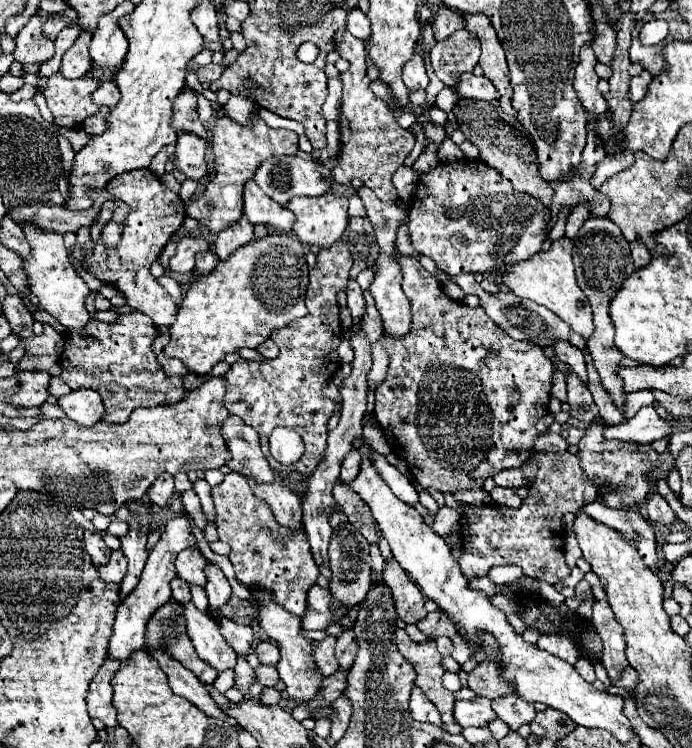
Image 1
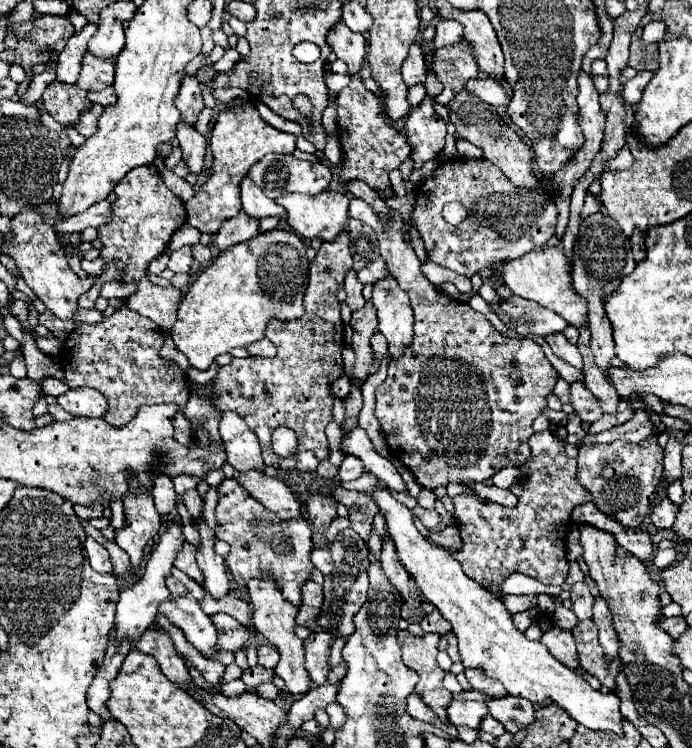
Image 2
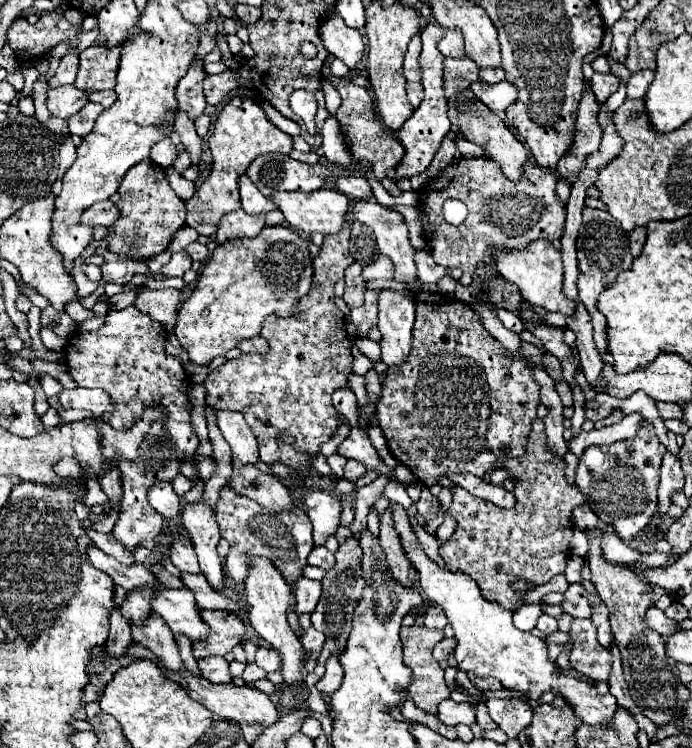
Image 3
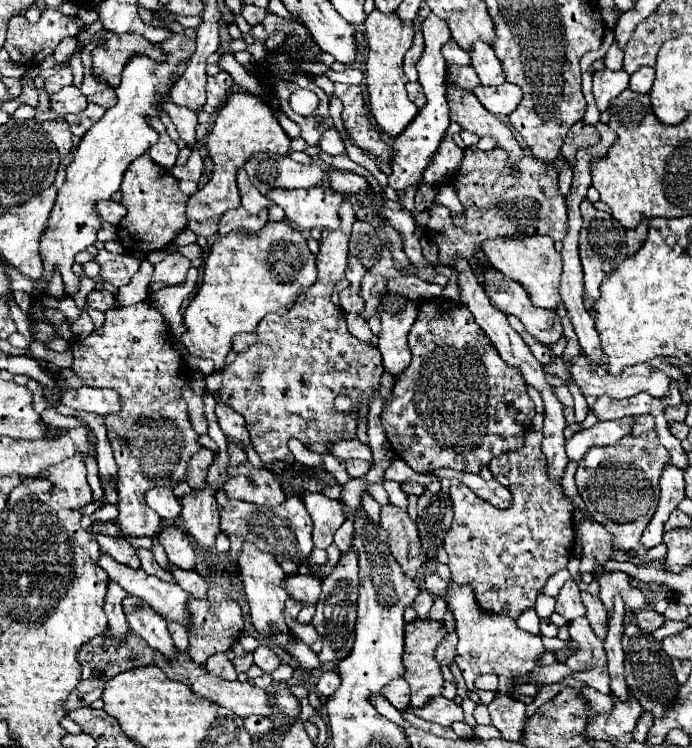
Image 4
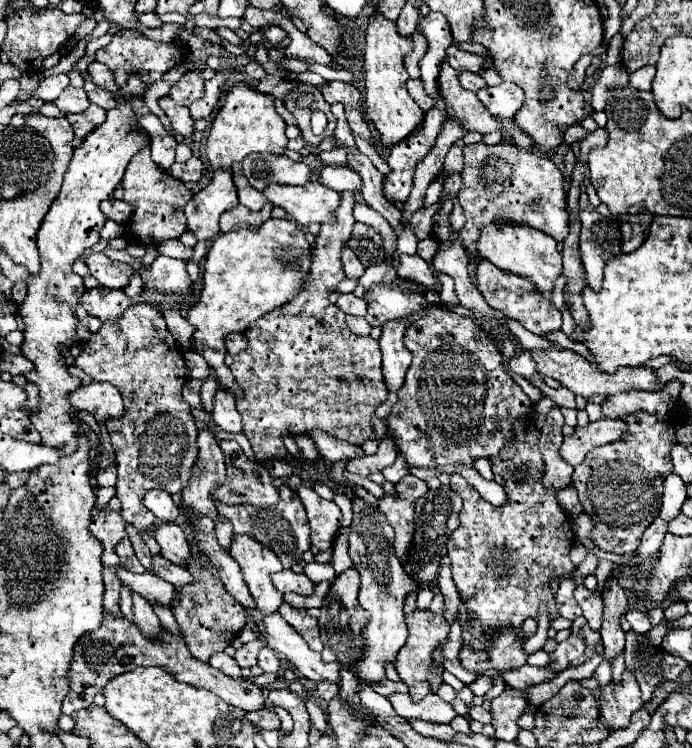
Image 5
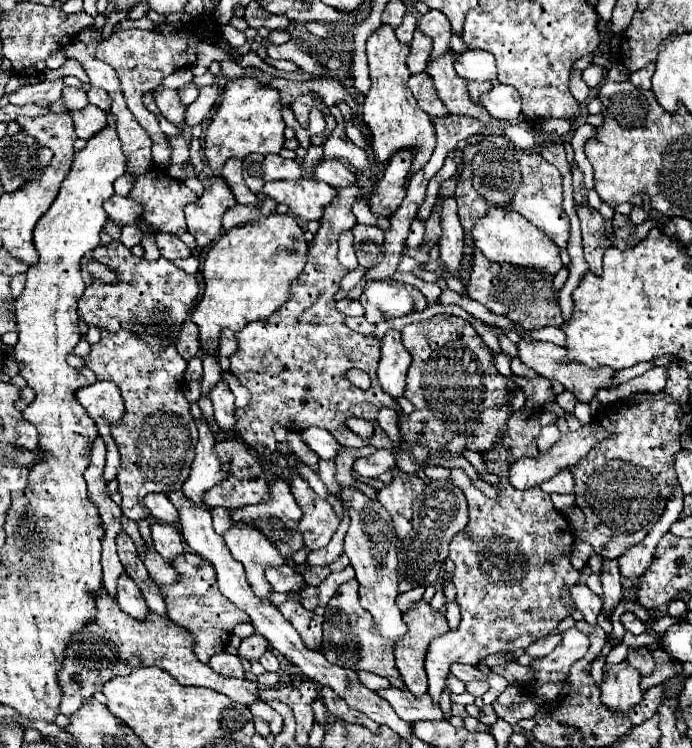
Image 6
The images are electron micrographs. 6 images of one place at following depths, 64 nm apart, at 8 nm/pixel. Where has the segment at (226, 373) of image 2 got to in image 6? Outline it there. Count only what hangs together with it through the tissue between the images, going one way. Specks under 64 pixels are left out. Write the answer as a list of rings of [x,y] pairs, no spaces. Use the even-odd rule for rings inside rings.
[[[360,180],[356,182],[358,184],[350,184],[348,188],[338,188],[336,200],[332,200],[332,204],[328,204],[328,208],[324,210],[320,230],[314,234],[314,240],[308,242],[308,264],[304,272],[292,282],[288,300],[266,320],[252,322],[236,332],[238,350],[230,356],[230,372],[252,394],[250,404],[236,410],[236,432],[250,448],[264,446],[274,452],[276,440],[272,424],[280,424],[292,432],[322,424],[322,428],[332,432],[340,440],[340,444],[356,448],[362,448],[366,444],[378,450],[392,450],[396,466],[404,472],[416,474],[420,470],[420,464],[412,460],[404,438],[400,438],[398,446],[394,446],[394,442],[376,422],[376,414],[384,406],[400,412],[398,402],[384,394],[378,384],[376,366],[380,360],[380,340],[352,332],[344,324],[344,316],[334,306],[334,294],[340,290],[340,280],[348,272],[336,258],[338,236],[348,228],[354,228],[356,224],[352,204],[360,196]],[[350,368],[366,370],[372,378],[372,386],[368,390],[352,386],[346,378],[346,372]],[[348,416],[370,420],[376,426],[374,436],[364,442],[354,432],[350,432],[344,426]]]

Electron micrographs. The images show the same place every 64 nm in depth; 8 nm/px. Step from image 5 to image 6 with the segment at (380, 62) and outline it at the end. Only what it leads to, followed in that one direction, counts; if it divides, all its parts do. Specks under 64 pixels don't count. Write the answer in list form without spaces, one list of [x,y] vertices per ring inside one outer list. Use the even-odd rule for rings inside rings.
[[[380,26],[380,28],[368,38],[368,42],[366,42],[366,54],[368,54],[368,66],[370,66],[372,88],[370,88],[370,94],[366,96],[364,106],[362,106],[362,120],[364,120],[364,124],[370,128],[370,136],[372,136],[372,158],[374,158],[374,162],[378,162],[378,164],[388,164],[390,156],[394,156],[396,152],[400,152],[400,150],[404,150],[404,148],[412,148],[414,158],[412,158],[412,168],[410,168],[410,174],[408,174],[408,178],[410,178],[412,174],[416,174],[418,170],[422,170],[424,164],[430,160],[430,156],[432,156],[432,152],[434,152],[434,146],[436,146],[436,132],[434,132],[434,126],[432,126],[432,122],[430,122],[430,116],[424,114],[424,112],[420,110],[420,106],[416,104],[416,100],[414,100],[414,96],[412,96],[412,90],[406,86],[406,82],[408,82],[408,78],[410,78],[410,72],[408,72],[408,66],[406,66],[406,56],[408,56],[408,52],[410,52],[410,48],[408,48],[406,44],[400,44],[400,42],[396,40],[396,36],[394,36],[394,32],[392,32],[390,26]]]

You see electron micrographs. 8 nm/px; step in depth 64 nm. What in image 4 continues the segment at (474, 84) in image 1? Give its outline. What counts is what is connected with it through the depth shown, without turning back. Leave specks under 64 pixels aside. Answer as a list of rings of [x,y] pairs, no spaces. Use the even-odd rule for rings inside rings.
[[[504,82],[502,86],[478,86],[474,88],[476,98],[484,104],[484,108],[496,116],[508,116],[512,114],[522,98],[522,90],[516,84]]]

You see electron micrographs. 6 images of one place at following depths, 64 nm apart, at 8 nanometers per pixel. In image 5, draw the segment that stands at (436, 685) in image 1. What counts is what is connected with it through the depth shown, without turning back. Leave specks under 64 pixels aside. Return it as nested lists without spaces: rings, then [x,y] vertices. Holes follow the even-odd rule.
[[[414,610],[412,614],[408,614],[404,618],[406,626],[408,626],[408,640],[404,644],[404,648],[400,648],[400,656],[396,656],[396,670],[400,674],[400,678],[408,684],[410,696],[412,700],[422,700],[426,694],[430,694],[430,684],[428,684],[428,670],[432,668],[432,650],[434,646],[444,640],[450,632],[450,624],[446,622],[446,618],[440,614],[436,616],[430,610]]]

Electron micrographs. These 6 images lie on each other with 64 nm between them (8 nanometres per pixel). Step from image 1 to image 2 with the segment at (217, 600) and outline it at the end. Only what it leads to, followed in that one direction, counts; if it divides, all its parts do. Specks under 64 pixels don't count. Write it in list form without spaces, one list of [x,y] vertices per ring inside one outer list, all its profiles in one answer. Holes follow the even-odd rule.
[[[194,520],[192,524],[198,528],[198,534],[200,534],[198,566],[204,574],[204,586],[214,598],[220,598],[230,592],[230,580],[226,574],[224,560],[214,552],[214,544],[216,544],[214,530],[208,528],[204,520]]]

